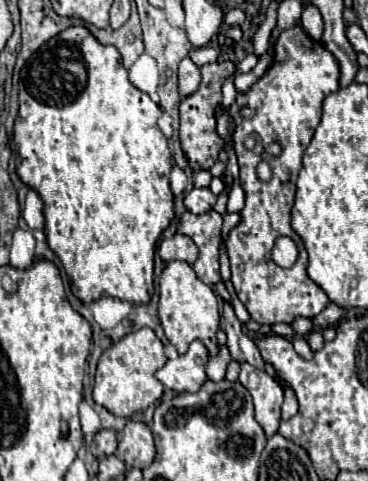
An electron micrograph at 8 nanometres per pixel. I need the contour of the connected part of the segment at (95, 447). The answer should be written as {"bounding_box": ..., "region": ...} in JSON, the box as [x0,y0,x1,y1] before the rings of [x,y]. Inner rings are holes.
{"bounding_box":[90,430,118,456],"region":[[[98,430],[94,436],[94,442],[90,446],[90,452],[94,456],[110,456],[118,448],[118,438],[114,430]]]}

